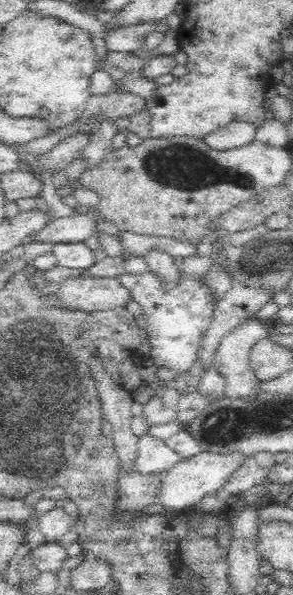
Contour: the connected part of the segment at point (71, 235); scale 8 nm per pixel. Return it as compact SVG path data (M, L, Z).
M90 212L71 215L68 218L55 218L39 232L33 234L34 242L71 244L83 242L89 237L98 236L97 224Z

